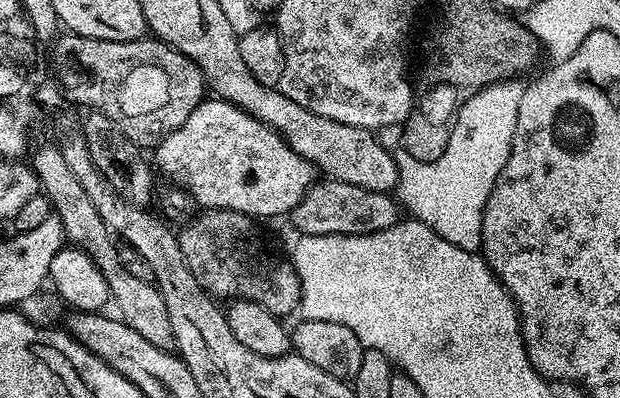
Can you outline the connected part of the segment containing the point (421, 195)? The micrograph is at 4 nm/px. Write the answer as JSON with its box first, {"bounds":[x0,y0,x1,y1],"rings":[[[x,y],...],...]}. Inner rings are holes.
{"bounds":[395,79,522,252],"rings":[[[520,79],[502,80],[500,84],[489,84],[469,97],[455,113],[455,119],[447,132],[443,154],[430,159],[430,164],[424,164],[421,161],[424,159],[418,158],[408,151],[396,153],[397,187],[395,196],[400,207],[412,219],[422,220],[431,230],[435,230],[435,234],[439,234],[439,238],[451,242],[451,246],[459,246],[459,250],[477,252],[480,249],[483,210],[513,145],[522,87]]]}

